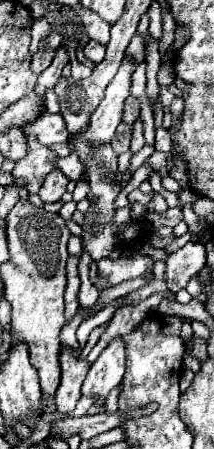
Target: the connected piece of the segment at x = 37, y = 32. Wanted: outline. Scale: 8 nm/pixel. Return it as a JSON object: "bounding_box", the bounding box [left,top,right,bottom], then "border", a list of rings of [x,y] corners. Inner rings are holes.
{"bounding_box":[29,17,52,54],"border":[[[42,17],[41,19],[36,21],[39,22],[34,22],[31,29],[32,39],[29,49],[32,54],[38,51],[41,40],[47,37],[52,32],[51,25],[49,22],[46,22],[47,20],[45,19],[45,17]]]}

